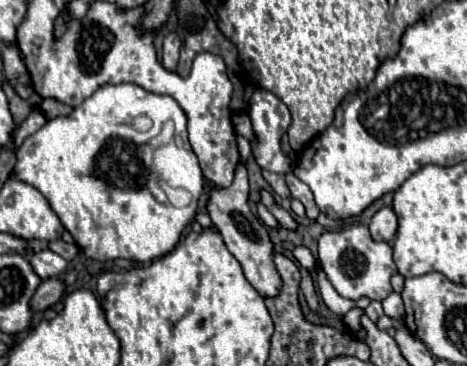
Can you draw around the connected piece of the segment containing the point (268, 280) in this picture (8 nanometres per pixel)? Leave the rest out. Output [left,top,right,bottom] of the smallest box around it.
[206,164,280,296]

